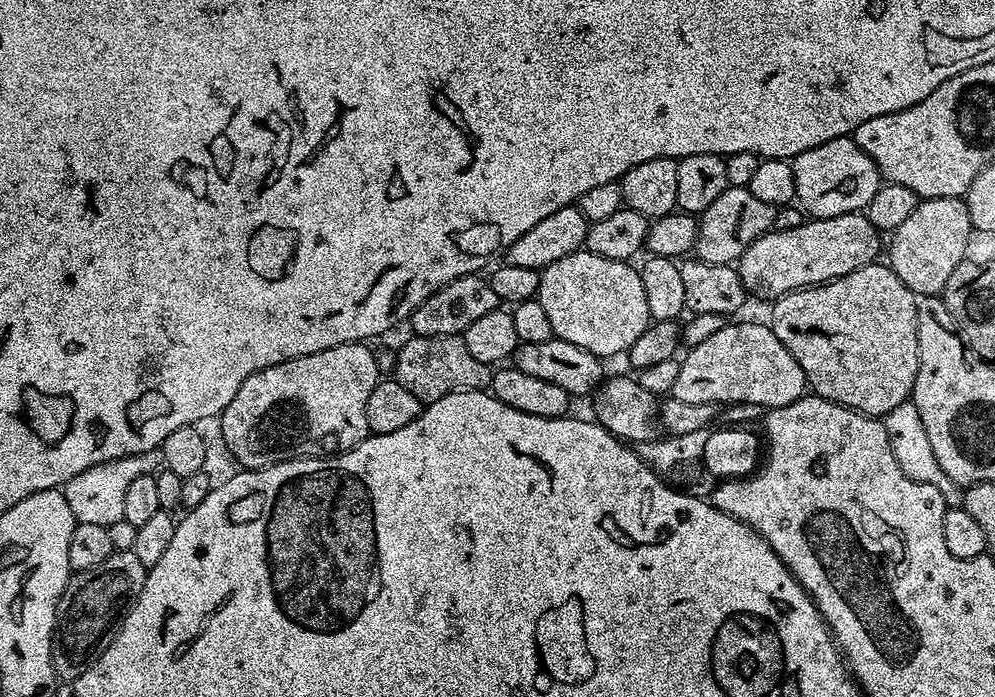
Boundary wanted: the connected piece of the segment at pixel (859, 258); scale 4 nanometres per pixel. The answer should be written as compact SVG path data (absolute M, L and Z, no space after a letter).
M860 212L838 214L825 220L808 218L790 228L769 230L753 240L740 255L738 271L745 293L752 295L753 292L772 302L797 288L826 284L858 270L863 264L873 263L879 248L881 251L881 233L869 222L867 215Z

